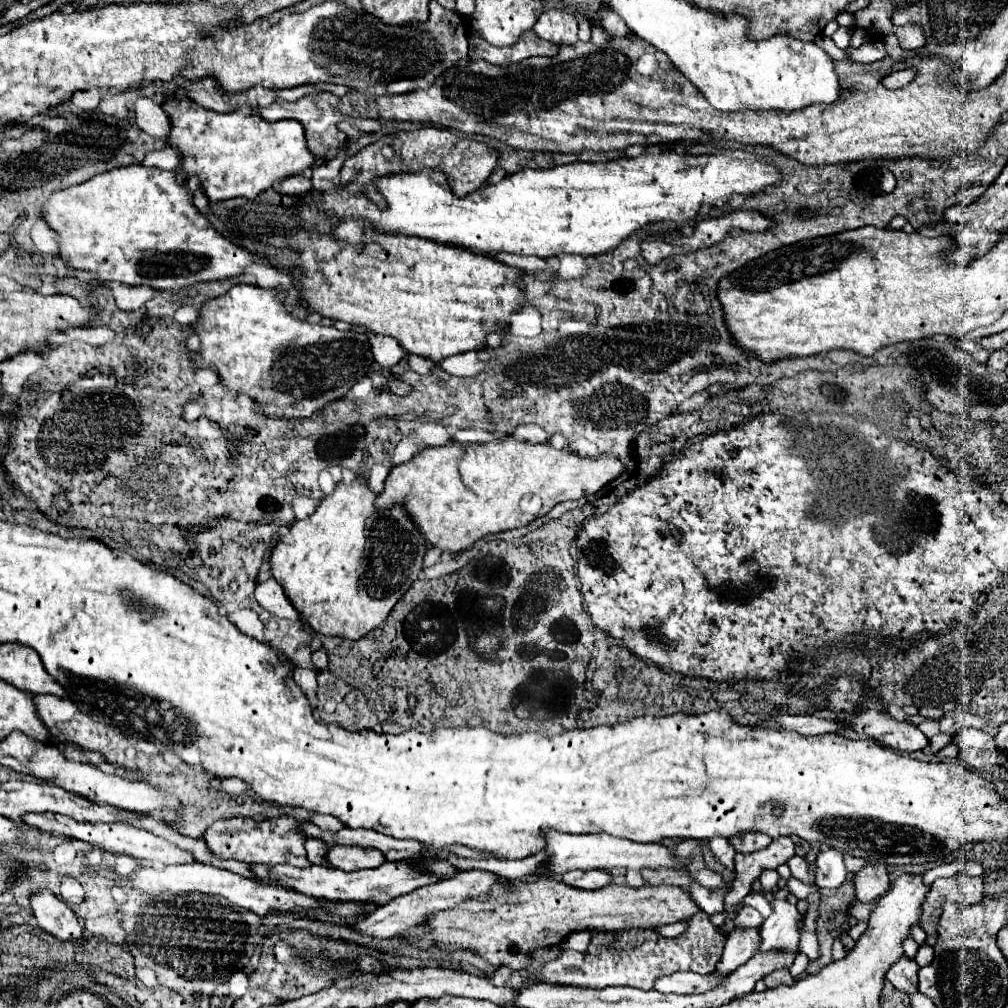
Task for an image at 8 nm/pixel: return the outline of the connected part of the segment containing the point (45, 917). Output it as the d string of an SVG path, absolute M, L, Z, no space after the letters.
M48 888L34 892L30 896L30 906L34 918L38 920L38 926L44 928L46 932L62 940L82 938L84 932L82 922L78 922L76 914L68 908L68 904L54 896Z

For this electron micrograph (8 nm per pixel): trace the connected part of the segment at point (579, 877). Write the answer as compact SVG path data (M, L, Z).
M574 870L574 872L566 872L562 876L562 880L568 886L580 888L580 890L598 890L608 884L624 882L624 876L610 876L610 874L598 872L598 870Z

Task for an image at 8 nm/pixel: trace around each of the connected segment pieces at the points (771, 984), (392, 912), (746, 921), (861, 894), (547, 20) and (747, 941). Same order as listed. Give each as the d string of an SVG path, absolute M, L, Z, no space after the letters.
M780 968L780 970L774 970L772 974L764 976L764 982L766 982L768 988L776 988L780 984L788 984L790 986L792 982L796 982L796 978L792 978L792 974L790 974L788 968Z
M470 870L470 872L460 872L456 878L450 880L442 880L436 882L432 886L424 886L420 890L414 890L412 894L400 896L384 906L378 906L372 914L368 914L364 920L358 920L354 926L362 932L362 934L370 934L376 938L390 938L396 934L402 934L406 928L414 926L414 924L422 924L428 920L428 916L444 912L444 910L454 910L456 906L460 906L464 900L468 898L476 898L476 896L484 896L492 892L492 886L500 882L498 874L486 872L486 870Z
M740 910L734 920L734 928L760 928L760 926L762 916L758 914L758 910Z
M874 864L862 868L854 876L854 888L856 888L856 898L860 902L864 902L864 904L876 902L890 888L890 880L888 880L886 868L884 866L874 866Z
M550 8L546 10L534 24L534 32L550 40L554 44L576 44L576 34L578 34L578 20L574 14Z
M734 930L724 946L724 954L720 962L716 964L714 974L716 976L726 976L740 968L744 962L748 962L756 952L760 944L760 934L758 930Z

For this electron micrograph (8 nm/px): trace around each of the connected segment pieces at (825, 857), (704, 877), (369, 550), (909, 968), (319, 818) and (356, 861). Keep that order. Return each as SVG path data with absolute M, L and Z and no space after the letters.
M824 848L816 858L816 884L820 888L838 888L846 880L846 864L844 854L840 850Z
M700 870L698 882L700 882L702 886L712 886L712 888L716 888L716 886L720 886L720 876L718 876L716 872L712 872L712 870Z
M360 478L352 484L340 482L332 494L326 494L320 500L316 512L306 520L296 520L290 532L272 550L272 576L284 588L292 606L320 634L342 636L348 640L364 638L388 618L394 604L422 572L422 558L430 548L424 542L424 534L420 534L404 506L376 508L376 498L378 494Z
M902 956L900 960L896 960L888 972L886 972L886 980L898 988L900 992L916 992L918 990L918 964L916 960L908 958L908 956Z
M310 814L310 822L320 826L322 830L330 830L330 832L338 832L344 828L344 824L340 820L336 820L336 816L332 816L332 814Z
M330 846L326 852L326 860L330 866L340 868L344 872L352 870L364 870L364 868L376 868L384 864L384 854L380 854L374 848L362 848L362 846Z

